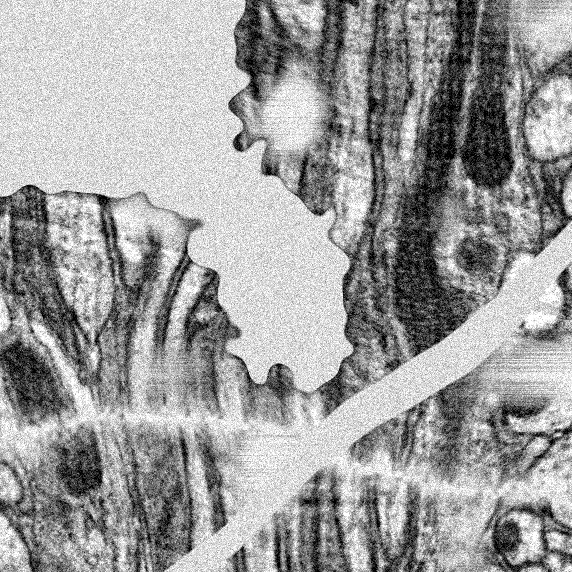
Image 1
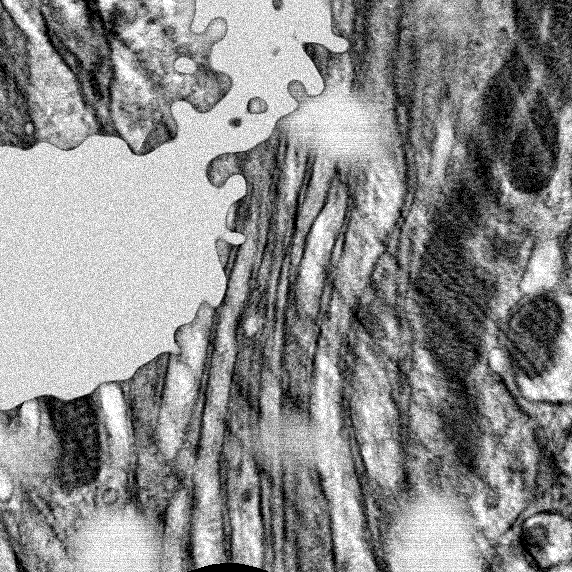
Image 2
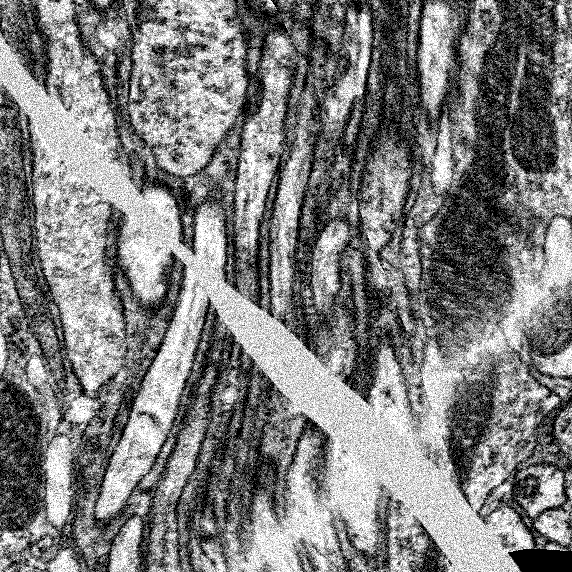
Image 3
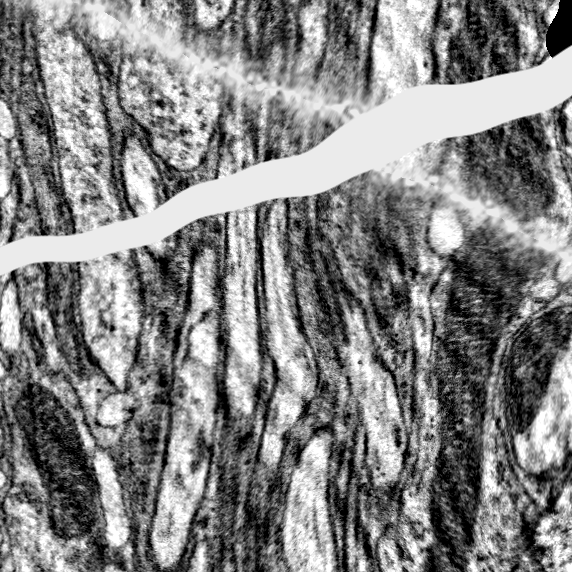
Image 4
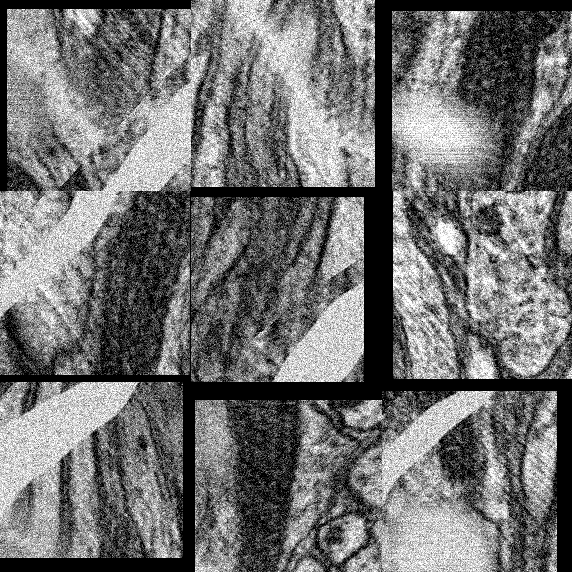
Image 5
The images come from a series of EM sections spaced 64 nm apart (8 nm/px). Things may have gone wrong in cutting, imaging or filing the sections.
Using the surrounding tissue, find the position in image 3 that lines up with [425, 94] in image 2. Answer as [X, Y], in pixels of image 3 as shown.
[431, 71]

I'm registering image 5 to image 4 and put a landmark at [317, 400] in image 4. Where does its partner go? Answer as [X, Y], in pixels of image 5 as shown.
[111, 548]

